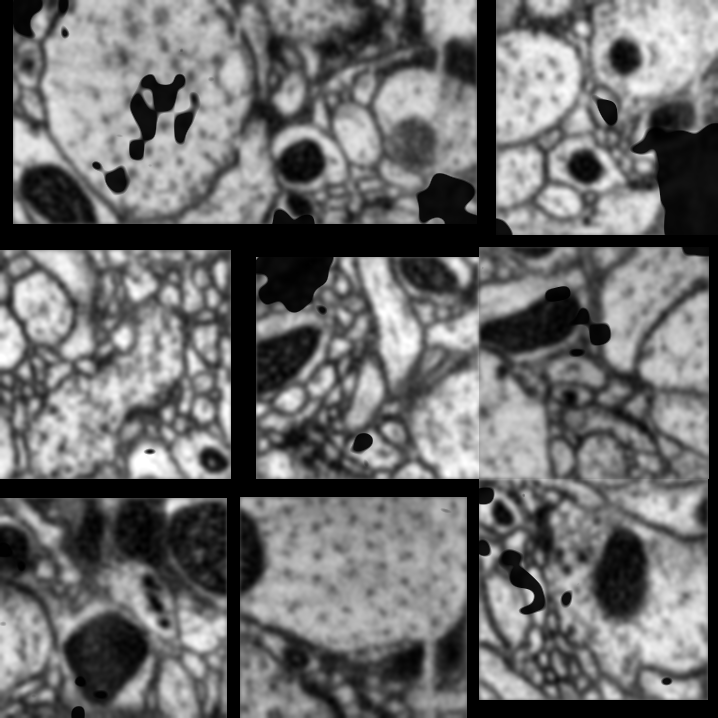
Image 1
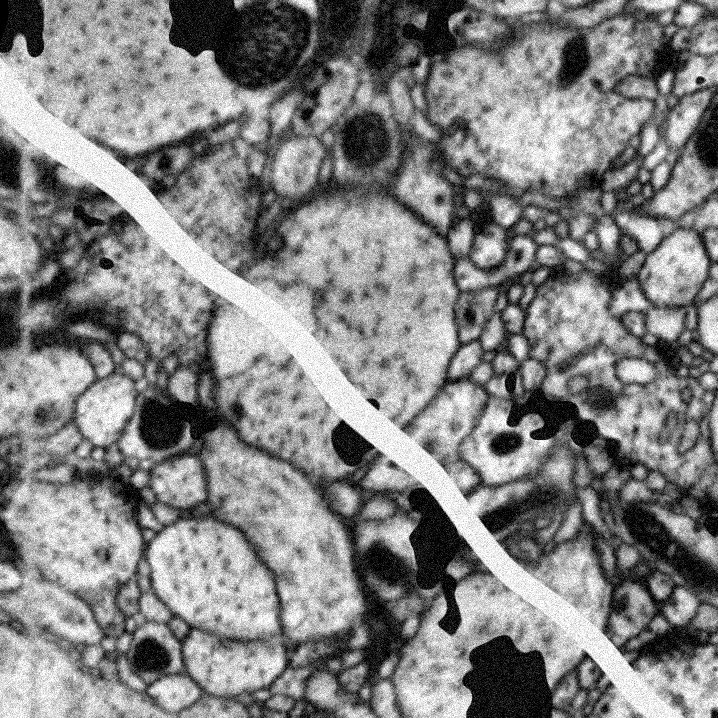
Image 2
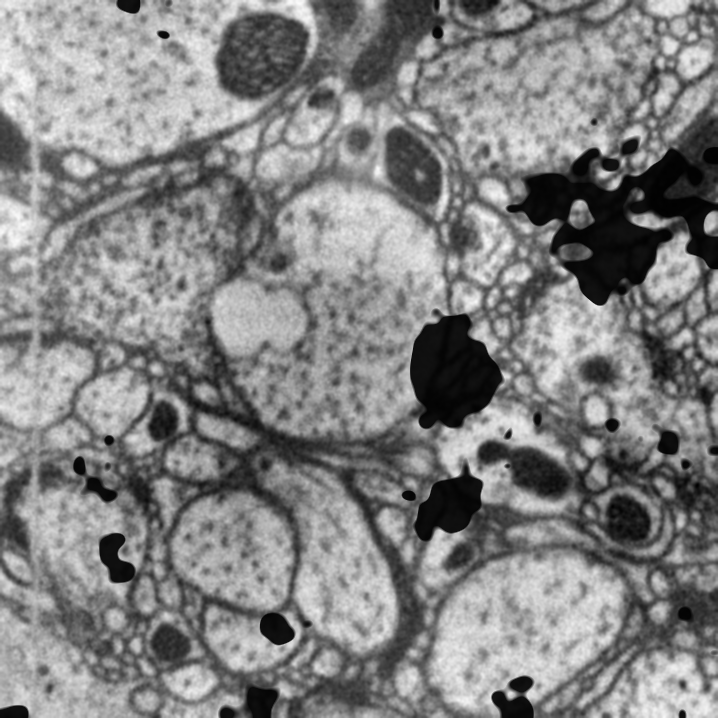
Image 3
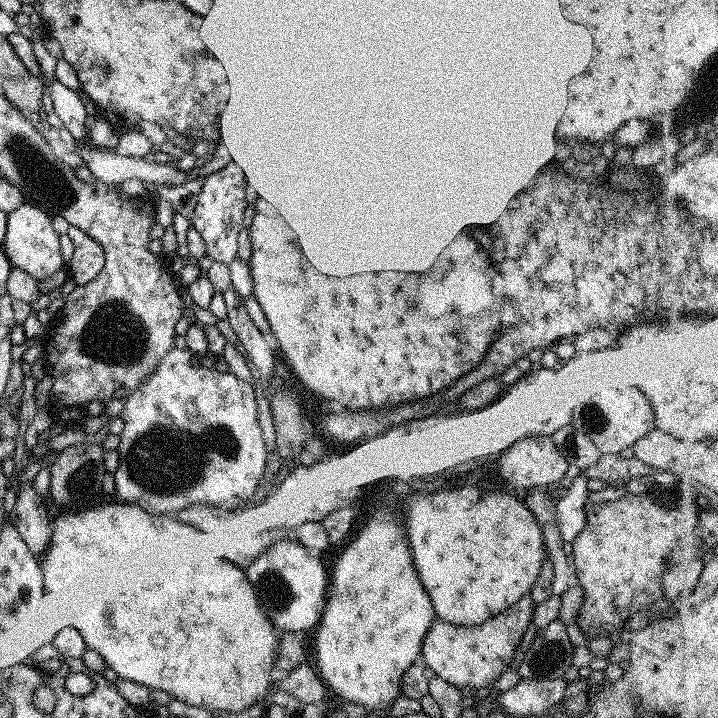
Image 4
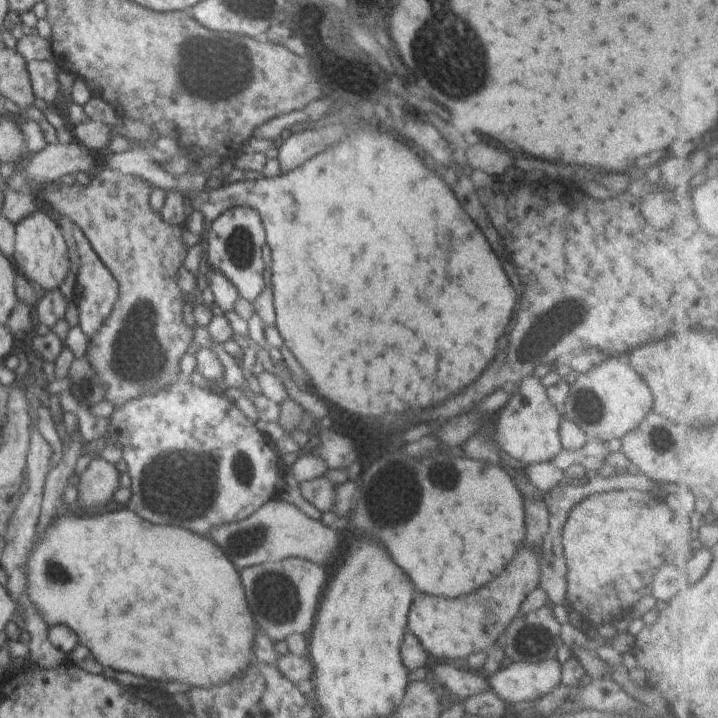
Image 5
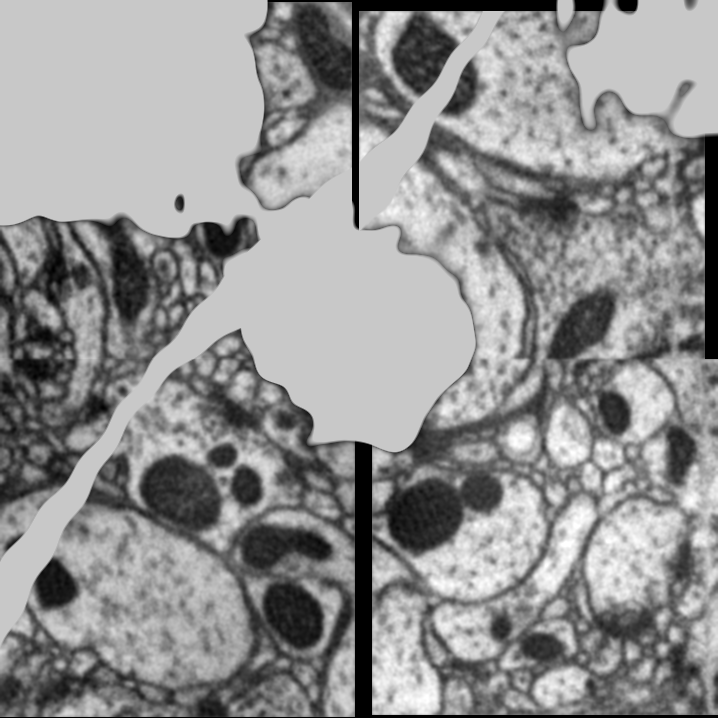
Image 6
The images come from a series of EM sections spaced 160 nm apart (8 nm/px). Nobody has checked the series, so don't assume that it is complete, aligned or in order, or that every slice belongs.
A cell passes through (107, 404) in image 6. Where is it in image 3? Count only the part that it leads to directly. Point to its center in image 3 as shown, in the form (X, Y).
(493, 449)

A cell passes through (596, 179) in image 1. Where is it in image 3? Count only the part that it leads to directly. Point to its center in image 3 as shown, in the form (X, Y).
(168, 641)

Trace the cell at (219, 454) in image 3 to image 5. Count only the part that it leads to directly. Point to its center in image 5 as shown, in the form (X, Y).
(527, 429)

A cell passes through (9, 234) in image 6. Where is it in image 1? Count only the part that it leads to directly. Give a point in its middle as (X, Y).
(44, 308)

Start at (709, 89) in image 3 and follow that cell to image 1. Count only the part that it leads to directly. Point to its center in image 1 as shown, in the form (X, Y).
(507, 607)

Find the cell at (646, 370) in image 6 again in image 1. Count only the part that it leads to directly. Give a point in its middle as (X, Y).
(356, 129)

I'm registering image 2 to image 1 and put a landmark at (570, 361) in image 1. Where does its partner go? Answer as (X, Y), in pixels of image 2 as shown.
(362, 610)

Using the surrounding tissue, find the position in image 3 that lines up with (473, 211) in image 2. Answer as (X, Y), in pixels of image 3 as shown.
(464, 220)

